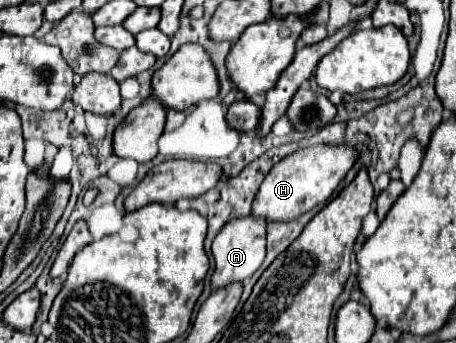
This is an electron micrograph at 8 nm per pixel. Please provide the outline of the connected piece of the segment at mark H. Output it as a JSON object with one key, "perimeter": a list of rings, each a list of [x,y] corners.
{"perimeter":[[[315,145],[315,147],[299,149],[287,155],[263,179],[257,191],[257,199],[253,201],[253,207],[251,207],[251,217],[263,217],[267,221],[271,219],[271,221],[287,223],[301,217],[309,209],[327,203],[333,191],[337,189],[337,185],[343,181],[343,177],[351,169],[351,165],[355,163],[355,159],[357,159],[357,151],[349,147],[341,147],[341,145],[337,147]]]}

